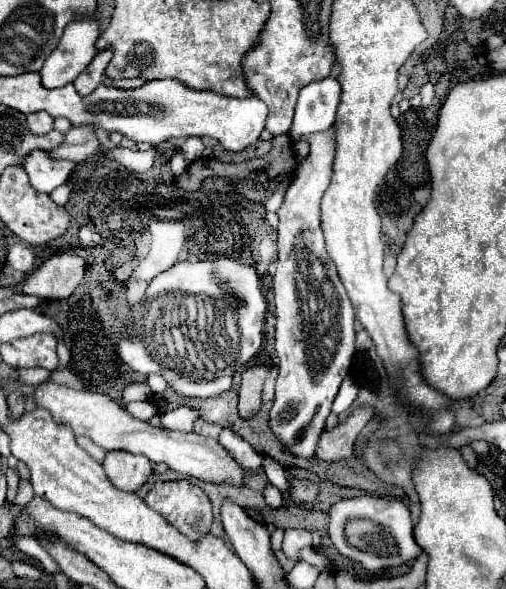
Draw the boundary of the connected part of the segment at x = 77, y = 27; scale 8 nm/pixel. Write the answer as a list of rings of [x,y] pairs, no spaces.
[[[92,18],[70,22],[60,38],[60,44],[46,58],[40,78],[44,88],[62,88],[86,70],[92,58],[98,54],[98,22]]]

